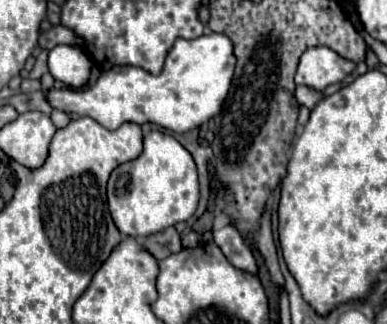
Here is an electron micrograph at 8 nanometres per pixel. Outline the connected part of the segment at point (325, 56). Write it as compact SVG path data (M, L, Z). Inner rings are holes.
M327 46L307 48L301 56L295 84L309 86L313 90L325 90L329 84L341 82L347 74L355 70L355 62L339 56Z

